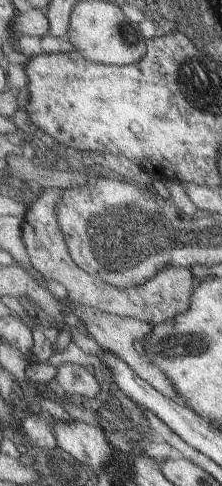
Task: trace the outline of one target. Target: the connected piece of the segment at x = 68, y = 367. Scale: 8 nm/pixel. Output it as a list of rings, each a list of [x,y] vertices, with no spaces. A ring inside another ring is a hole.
[[[65,364],[61,373],[54,380],[67,394],[80,399],[88,397],[96,398],[101,393],[100,384],[94,373],[90,373],[87,367],[78,364]]]

